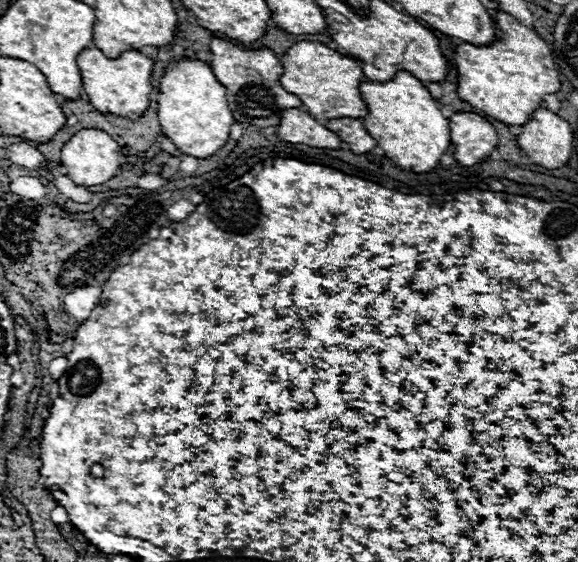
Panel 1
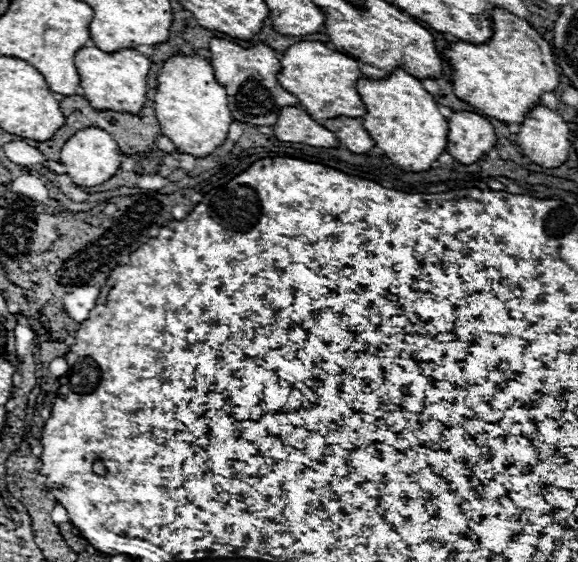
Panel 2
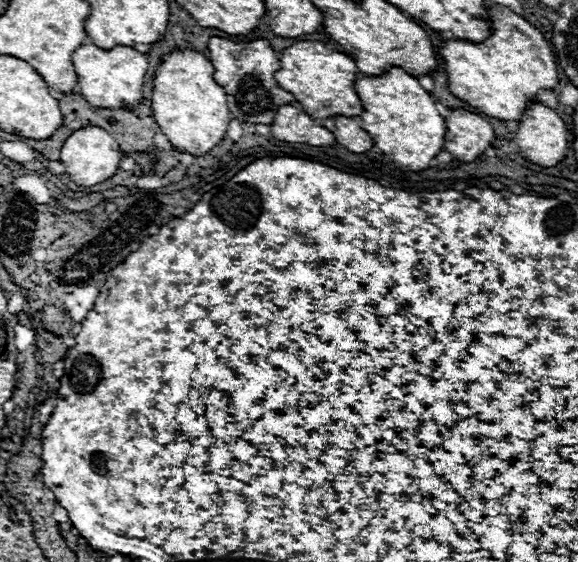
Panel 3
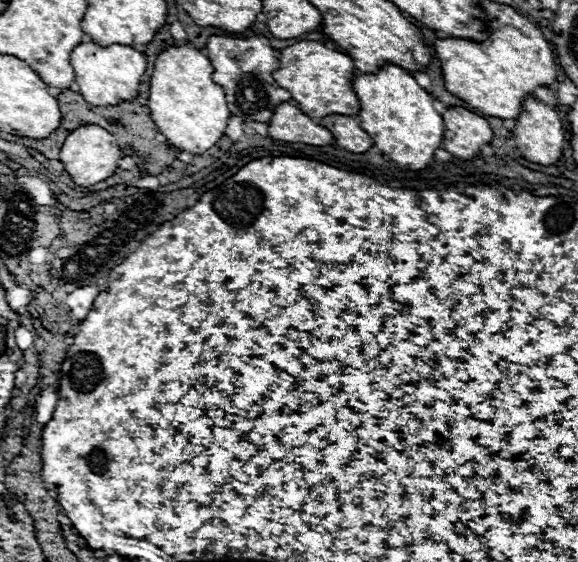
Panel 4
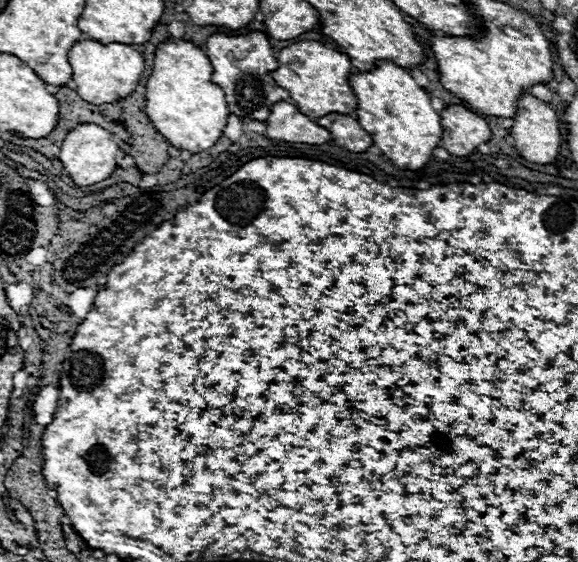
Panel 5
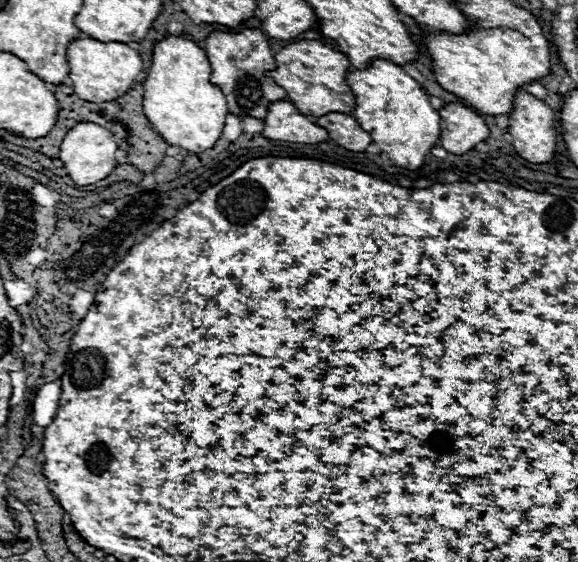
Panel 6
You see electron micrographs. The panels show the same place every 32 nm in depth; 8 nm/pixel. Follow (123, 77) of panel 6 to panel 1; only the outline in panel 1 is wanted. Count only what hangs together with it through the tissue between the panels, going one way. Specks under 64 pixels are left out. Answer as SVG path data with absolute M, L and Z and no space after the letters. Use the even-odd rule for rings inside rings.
M88 48L78 56L78 68L84 80L84 90L90 98L90 104L98 108L98 112L114 112L116 116L126 116L130 120L138 120L148 106L152 86L152 70L154 60L144 56L142 52L124 52L120 58L112 60L104 56L98 48Z

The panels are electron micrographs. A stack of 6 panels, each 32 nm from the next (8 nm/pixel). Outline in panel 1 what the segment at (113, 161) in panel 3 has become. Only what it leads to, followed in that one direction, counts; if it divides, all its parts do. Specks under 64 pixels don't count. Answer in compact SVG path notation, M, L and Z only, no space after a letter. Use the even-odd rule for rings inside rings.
M86 128L76 132L62 148L62 166L68 170L68 178L78 186L98 186L108 182L120 172L122 152L120 146L102 130Z

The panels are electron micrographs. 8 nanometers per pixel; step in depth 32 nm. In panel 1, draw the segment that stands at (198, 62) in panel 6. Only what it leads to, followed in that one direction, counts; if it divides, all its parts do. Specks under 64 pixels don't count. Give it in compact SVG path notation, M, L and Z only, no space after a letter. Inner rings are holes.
M180 60L166 68L158 94L158 120L162 134L168 136L182 154L208 158L216 154L230 138L230 126L236 122L228 108L226 88L216 80L212 68L202 60Z

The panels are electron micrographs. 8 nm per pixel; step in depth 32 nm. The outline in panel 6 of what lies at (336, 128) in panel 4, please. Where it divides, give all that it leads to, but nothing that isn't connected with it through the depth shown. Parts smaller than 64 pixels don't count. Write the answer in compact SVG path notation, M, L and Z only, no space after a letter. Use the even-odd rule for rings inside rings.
M332 112L332 114L316 118L316 124L326 128L326 132L330 134L330 140L334 140L338 146L346 150L364 152L372 144L370 134L364 132L350 114Z

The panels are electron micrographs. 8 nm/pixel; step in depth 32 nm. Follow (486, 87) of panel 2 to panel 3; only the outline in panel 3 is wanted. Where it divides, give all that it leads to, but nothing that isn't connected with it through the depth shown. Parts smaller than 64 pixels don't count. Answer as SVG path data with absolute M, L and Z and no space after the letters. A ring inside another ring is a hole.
M492 4L492 36L486 42L474 44L466 40L446 40L438 54L446 64L450 92L478 108L482 114L518 122L538 90L552 90L558 84L554 52L548 42L528 20L512 10Z

